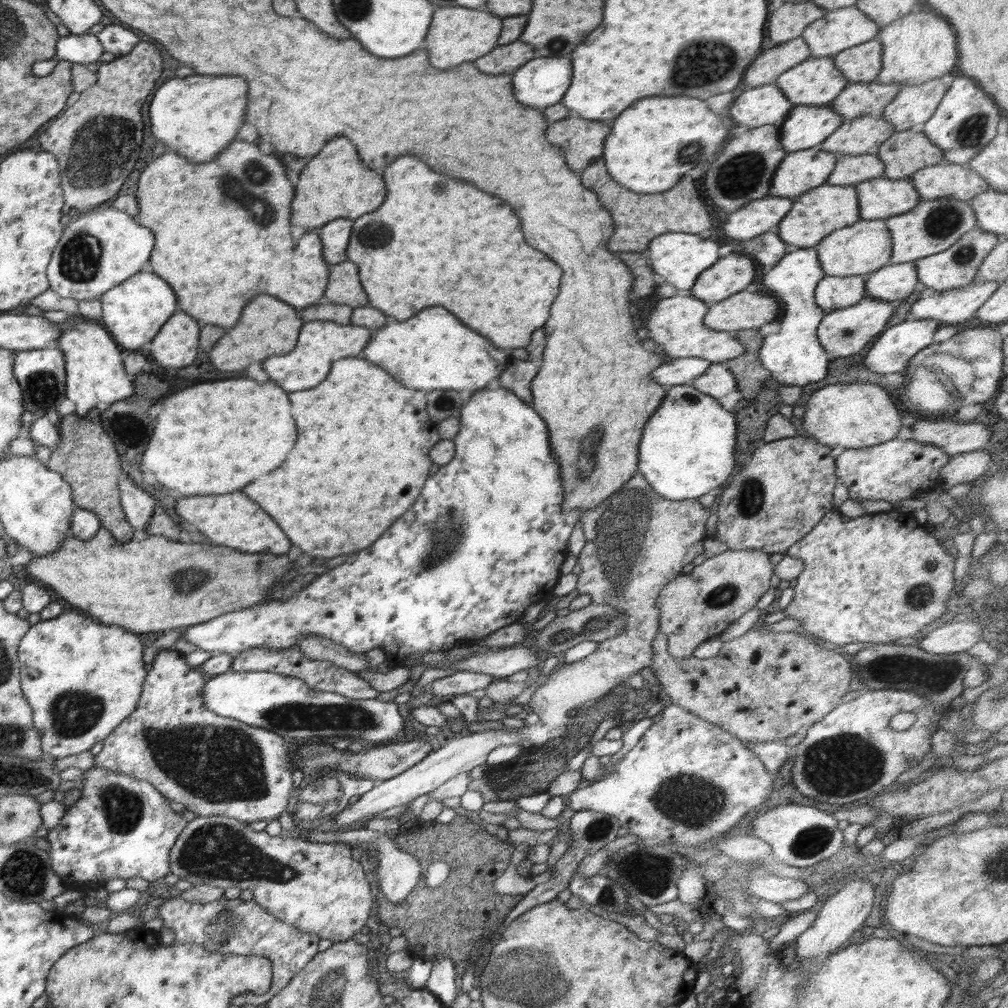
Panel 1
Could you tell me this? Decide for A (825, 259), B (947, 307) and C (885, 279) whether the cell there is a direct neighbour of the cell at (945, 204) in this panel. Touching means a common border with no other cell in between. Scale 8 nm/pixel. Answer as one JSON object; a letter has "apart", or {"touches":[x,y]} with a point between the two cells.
{"A":{"touches":[891,240]},"B":"apart","C":{"touches":[901,262]}}

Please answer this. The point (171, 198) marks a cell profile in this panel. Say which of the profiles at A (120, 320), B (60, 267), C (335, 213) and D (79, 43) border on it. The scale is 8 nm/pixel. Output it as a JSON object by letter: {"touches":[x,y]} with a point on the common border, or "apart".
{"A":{"touches":[170,286]},"B":{"touches":[154,238]},"C":{"touches":[290,205]},"D":"apart"}

